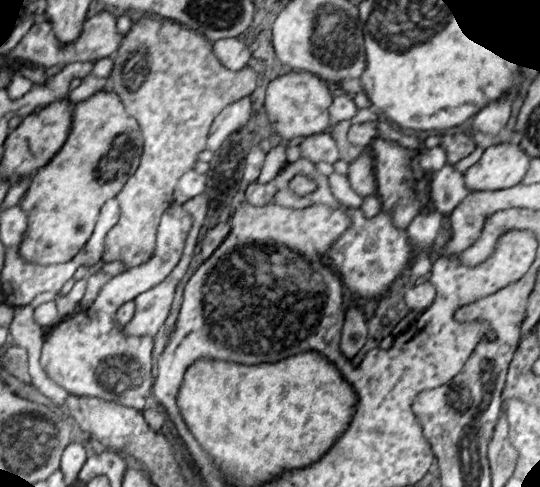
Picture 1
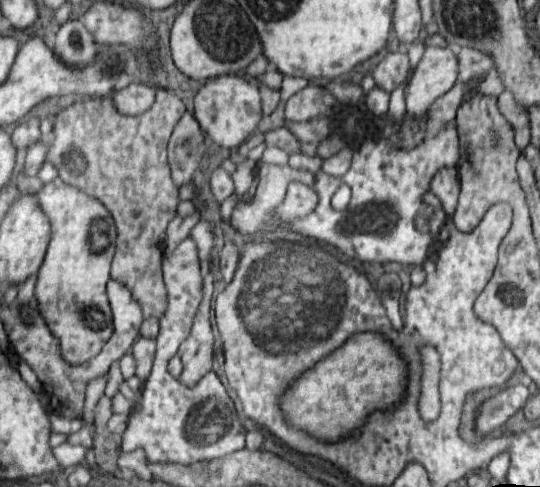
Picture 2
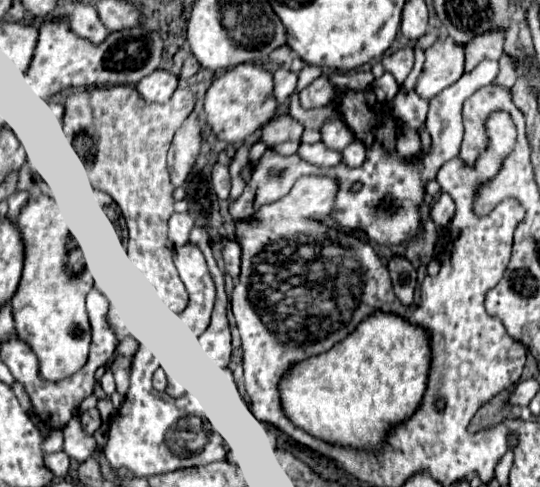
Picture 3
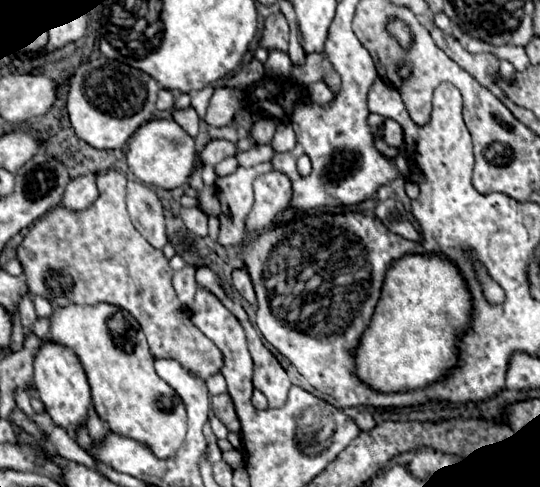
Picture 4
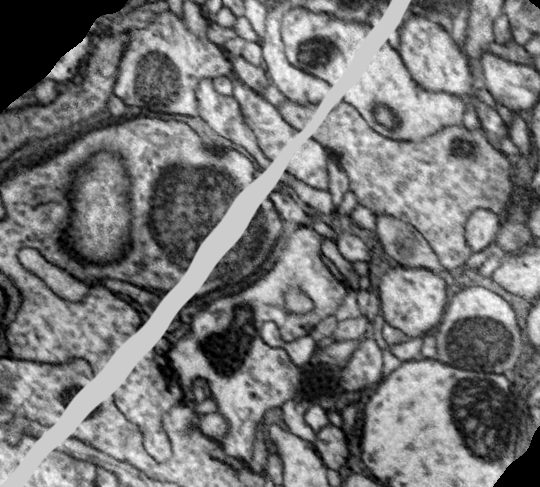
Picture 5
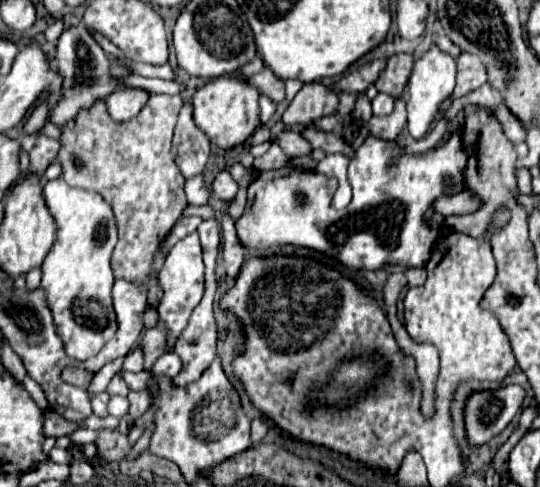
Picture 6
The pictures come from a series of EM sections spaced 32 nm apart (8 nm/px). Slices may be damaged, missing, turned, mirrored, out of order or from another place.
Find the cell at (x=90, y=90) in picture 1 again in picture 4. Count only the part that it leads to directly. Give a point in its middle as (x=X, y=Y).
(x=42, y=326)

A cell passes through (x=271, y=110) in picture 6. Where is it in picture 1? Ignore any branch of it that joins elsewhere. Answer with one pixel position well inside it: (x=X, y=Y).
(x=343, y=108)

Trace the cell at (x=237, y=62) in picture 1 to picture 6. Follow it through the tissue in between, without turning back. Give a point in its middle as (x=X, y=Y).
(x=122, y=105)

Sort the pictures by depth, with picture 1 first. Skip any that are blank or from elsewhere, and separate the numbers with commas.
1, 3, 4, 2, 5, 6

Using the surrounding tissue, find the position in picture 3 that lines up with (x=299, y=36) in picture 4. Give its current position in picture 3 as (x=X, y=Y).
(x=417, y=80)

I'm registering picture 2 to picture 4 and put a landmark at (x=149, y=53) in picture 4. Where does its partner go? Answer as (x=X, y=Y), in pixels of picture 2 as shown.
(x=273, y=18)

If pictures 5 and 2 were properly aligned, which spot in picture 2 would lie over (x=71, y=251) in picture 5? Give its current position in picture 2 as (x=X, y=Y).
(x=398, y=380)

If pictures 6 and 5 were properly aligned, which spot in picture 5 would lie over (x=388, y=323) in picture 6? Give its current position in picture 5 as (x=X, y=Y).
(x=124, y=280)

